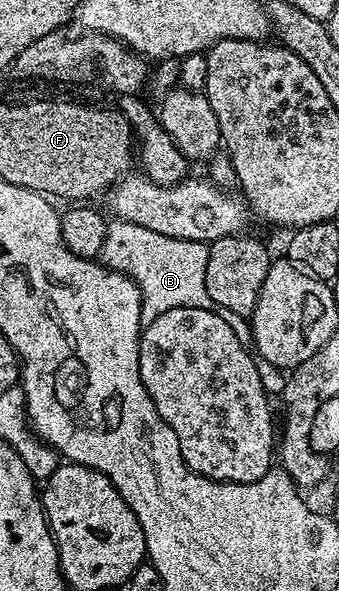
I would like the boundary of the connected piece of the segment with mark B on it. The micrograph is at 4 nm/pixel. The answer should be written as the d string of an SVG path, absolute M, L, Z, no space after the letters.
M114 220L106 225L106 237L100 257L106 267L131 276L142 295L142 322L151 324L160 314L177 308L214 308L208 298L206 271L208 270L209 247L195 240L168 238L136 226L136 222Z

